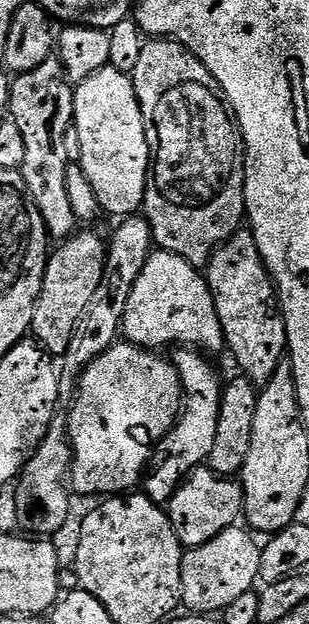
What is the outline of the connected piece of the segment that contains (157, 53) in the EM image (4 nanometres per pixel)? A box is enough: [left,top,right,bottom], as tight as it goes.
[132,38,245,268]

